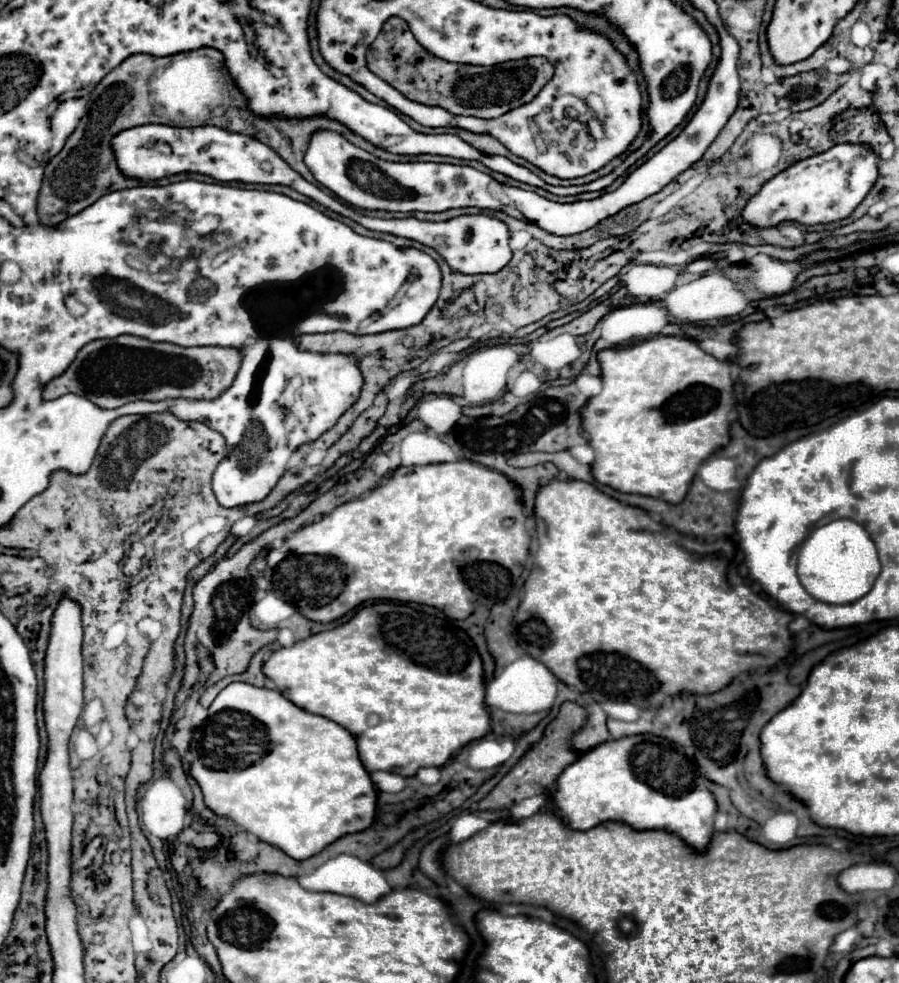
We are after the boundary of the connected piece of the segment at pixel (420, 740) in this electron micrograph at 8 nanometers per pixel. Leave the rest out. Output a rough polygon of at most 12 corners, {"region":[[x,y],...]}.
{"region":[[365,606],[263,672],[415,776],[489,732],[449,620]]}

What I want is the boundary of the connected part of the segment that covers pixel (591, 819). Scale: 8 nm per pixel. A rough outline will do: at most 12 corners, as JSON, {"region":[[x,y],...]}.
{"region":[[653,734],[607,740],[551,790],[573,830],[713,834],[709,780]]}

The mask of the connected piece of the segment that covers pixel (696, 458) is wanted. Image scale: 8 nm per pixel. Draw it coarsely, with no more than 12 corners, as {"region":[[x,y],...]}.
{"region":[[685,336],[599,352],[599,484],[681,504],[729,444],[731,364]]}

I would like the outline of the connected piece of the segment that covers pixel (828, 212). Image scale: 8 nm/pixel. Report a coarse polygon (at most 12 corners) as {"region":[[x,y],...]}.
{"region":[[837,144],[767,180],[755,228],[847,218],[877,180],[867,144]]}

